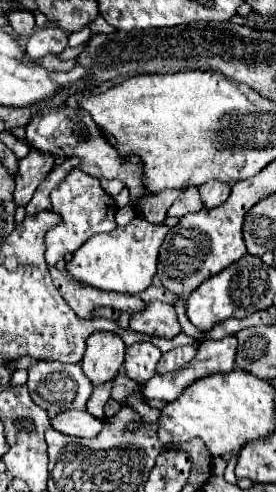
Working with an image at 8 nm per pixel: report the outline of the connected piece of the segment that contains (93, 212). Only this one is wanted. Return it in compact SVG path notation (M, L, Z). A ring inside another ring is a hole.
M72 169L62 179L62 183L56 189L52 189L50 201L52 201L54 211L58 211L62 215L62 221L46 233L46 263L48 265L56 265L56 261L64 259L66 253L78 251L92 235L116 229L114 199L102 189L102 185L96 177L90 177L90 175L82 173L80 169Z

